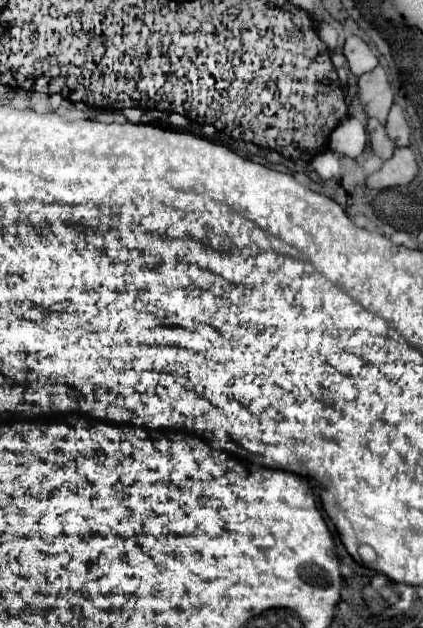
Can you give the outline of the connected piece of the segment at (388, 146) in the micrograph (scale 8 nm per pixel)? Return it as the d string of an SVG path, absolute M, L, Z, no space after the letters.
M369 118L367 120L367 132L369 132L369 140L371 140L371 150L375 156L387 160L389 156L393 156L393 150L395 150L395 144L387 138L387 132L385 132L385 126L381 126L377 120Z

